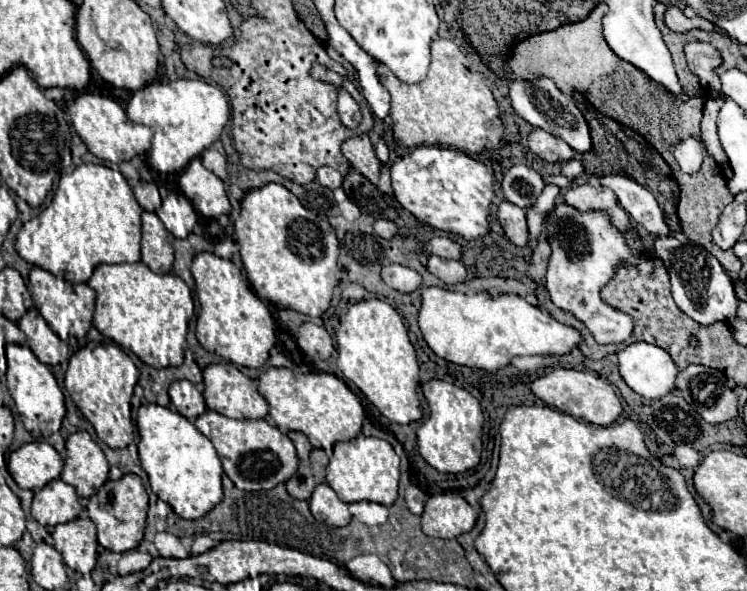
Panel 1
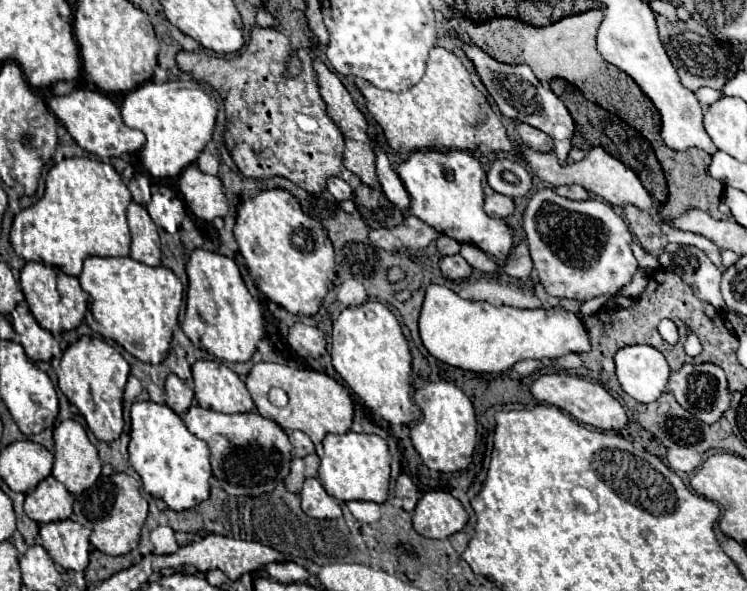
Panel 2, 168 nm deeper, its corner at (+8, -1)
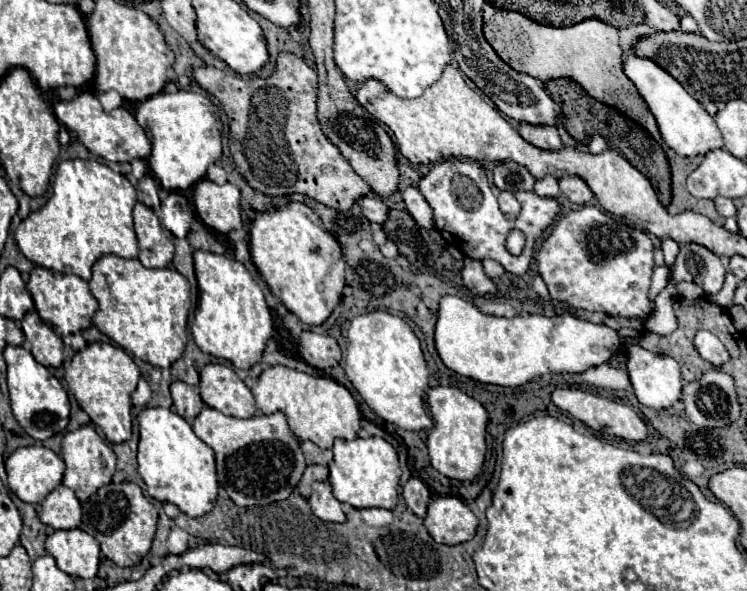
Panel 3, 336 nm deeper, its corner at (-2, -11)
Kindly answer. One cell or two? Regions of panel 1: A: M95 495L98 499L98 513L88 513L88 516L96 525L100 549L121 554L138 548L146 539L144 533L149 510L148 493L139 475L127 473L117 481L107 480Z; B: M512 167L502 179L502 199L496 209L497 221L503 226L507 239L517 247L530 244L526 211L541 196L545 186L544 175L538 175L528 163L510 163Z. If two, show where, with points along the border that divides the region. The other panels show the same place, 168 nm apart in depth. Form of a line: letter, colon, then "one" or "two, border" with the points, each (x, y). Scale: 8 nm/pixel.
A: one
B: two, border (502, 199), (509, 200), (524, 210)

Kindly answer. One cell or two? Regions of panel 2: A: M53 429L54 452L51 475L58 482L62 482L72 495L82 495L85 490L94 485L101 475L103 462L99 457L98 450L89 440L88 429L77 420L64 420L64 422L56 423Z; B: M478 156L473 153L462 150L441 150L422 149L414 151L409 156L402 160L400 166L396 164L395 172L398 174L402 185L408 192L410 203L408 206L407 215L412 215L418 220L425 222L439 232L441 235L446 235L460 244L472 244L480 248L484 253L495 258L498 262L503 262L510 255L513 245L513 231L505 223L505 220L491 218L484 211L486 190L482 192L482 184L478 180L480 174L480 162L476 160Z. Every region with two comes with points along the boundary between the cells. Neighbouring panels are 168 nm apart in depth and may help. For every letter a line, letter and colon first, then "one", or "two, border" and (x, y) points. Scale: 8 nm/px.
A: one
B: one

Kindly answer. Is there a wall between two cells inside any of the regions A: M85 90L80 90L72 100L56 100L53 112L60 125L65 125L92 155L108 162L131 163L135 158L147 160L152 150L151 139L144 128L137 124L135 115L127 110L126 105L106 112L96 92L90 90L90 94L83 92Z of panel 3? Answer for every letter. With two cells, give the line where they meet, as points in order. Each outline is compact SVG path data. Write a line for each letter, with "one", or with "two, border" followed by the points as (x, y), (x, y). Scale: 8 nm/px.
A: one

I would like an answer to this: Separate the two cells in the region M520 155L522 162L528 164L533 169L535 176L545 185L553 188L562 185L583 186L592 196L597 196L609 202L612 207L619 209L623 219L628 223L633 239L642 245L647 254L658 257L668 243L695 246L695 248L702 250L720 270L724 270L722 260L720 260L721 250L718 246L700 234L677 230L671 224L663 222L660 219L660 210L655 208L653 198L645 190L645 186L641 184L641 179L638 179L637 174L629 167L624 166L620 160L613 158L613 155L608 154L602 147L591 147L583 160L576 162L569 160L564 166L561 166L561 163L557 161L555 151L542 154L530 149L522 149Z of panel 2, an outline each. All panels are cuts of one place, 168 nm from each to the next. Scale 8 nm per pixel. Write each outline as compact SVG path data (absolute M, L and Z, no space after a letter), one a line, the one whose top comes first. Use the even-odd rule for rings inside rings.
M591 147L583 160L576 162L569 160L567 165L564 166L561 166L561 163L557 161L555 151L542 154L530 149L522 149L520 155L522 162L528 164L533 169L535 176L545 185L553 188L562 185L583 186L592 196L597 196L609 202L616 209L621 208L625 203L629 203L637 206L640 210L644 210L655 219L660 218L660 210L655 208L653 198L645 190L645 186L641 184L641 179L638 179L637 174L629 167L624 166L620 160L613 158L613 155L608 154L602 147Z
M629 203L622 205L619 212L627 221L633 239L642 245L647 254L658 257L668 243L695 246L702 250L720 270L724 270L722 260L720 260L721 250L708 238L702 237L700 234L677 230L671 224L663 222L660 218L655 219L644 210Z

